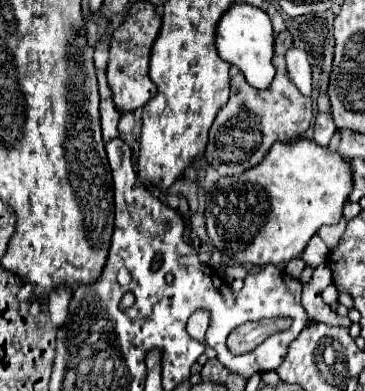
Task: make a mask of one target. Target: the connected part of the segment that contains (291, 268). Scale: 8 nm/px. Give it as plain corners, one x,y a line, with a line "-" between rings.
298,257
298,259
292,259
292,261
288,261
286,263
286,267
284,267
284,271
290,275
290,277
294,277
294,279
300,279
300,273
304,271
304,267
306,267
306,263

